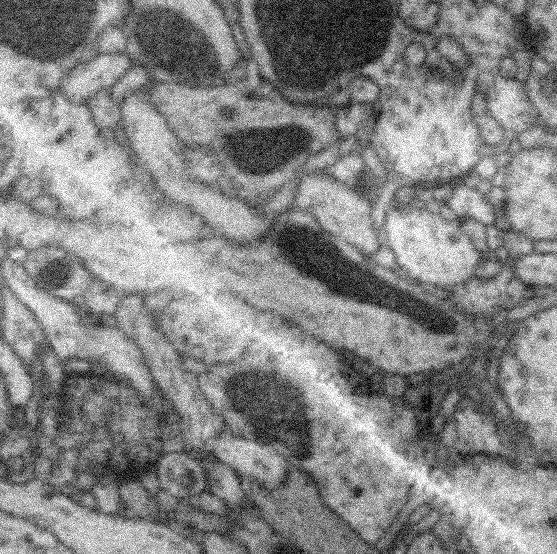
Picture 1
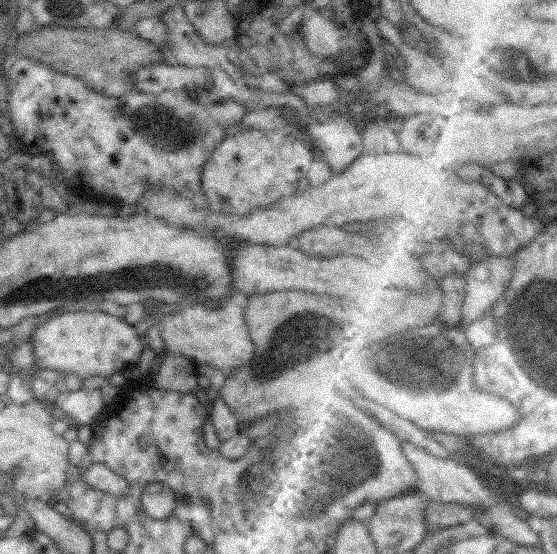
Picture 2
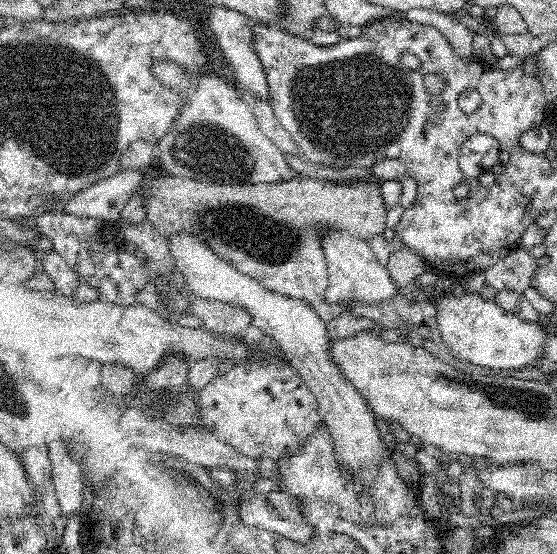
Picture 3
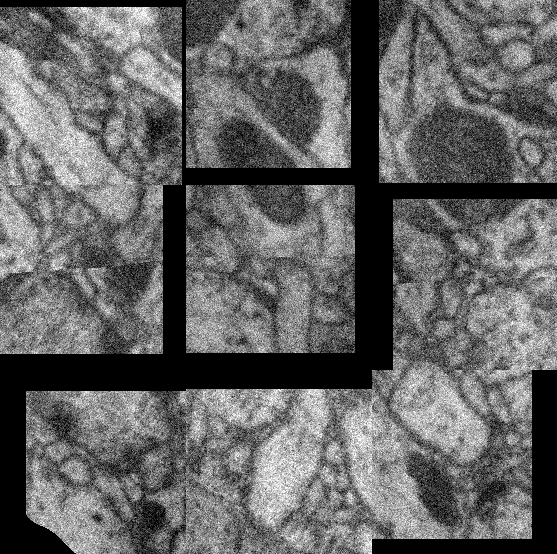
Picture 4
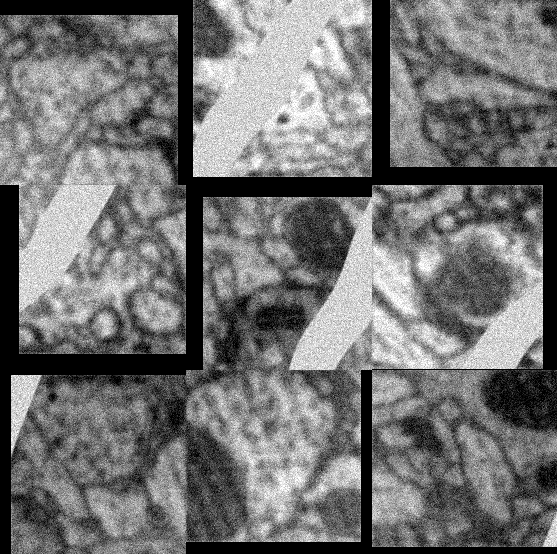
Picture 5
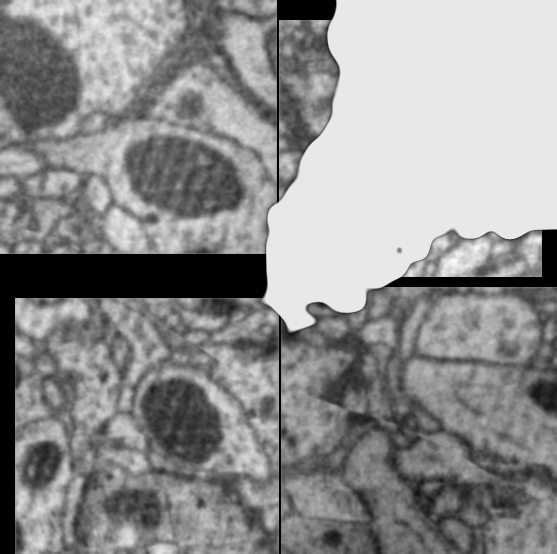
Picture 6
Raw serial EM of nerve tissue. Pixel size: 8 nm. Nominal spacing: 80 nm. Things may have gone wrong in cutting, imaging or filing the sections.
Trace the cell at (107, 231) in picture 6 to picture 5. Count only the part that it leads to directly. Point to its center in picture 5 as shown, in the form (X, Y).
(486, 474)

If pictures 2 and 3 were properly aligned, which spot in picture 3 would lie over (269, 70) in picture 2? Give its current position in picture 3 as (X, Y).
(193, 498)

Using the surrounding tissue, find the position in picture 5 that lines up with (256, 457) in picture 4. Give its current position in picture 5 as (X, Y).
(153, 484)

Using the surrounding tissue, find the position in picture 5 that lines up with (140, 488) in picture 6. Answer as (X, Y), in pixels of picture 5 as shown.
(284, 305)

